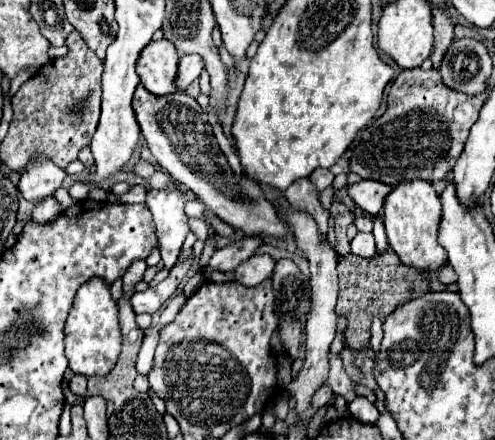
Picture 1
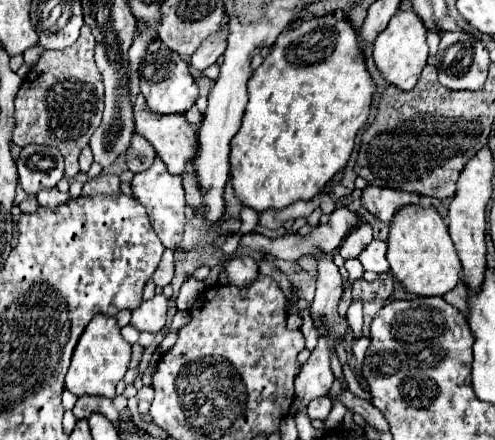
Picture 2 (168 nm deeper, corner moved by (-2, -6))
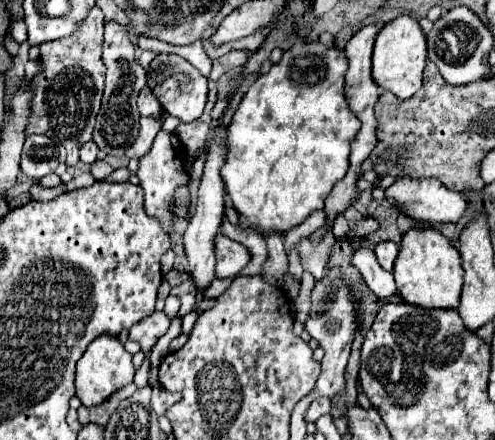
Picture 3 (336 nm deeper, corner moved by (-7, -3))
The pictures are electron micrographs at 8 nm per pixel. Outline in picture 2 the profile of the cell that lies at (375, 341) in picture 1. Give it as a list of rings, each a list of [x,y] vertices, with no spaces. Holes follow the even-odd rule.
[[[372,240],[358,256],[366,272],[386,272],[388,270],[388,260],[386,260],[386,242],[382,240]]]

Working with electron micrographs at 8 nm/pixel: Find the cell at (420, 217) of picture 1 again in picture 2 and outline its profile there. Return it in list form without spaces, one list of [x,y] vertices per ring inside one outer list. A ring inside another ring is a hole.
[[[408,204],[394,212],[388,234],[388,262],[396,280],[400,280],[408,292],[420,296],[442,296],[450,292],[462,270],[444,218],[434,206],[420,204]]]

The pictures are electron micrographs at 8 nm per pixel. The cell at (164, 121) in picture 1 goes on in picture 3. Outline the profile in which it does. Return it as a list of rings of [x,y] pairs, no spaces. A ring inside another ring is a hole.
[[[147,85],[139,91],[137,107],[139,107],[141,115],[151,115],[151,117],[159,117],[161,115],[161,113],[157,113],[157,111],[161,111],[161,105],[159,105],[159,101],[155,101],[155,95],[151,93],[151,89]]]

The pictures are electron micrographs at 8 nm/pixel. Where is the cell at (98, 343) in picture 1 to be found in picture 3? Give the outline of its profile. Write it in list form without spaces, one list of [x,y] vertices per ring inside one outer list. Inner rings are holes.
[[[97,337],[87,347],[85,355],[79,359],[77,377],[75,377],[75,387],[77,387],[75,395],[79,397],[79,401],[81,401],[83,407],[101,405],[115,391],[119,391],[125,385],[133,383],[133,375],[135,375],[135,367],[131,363],[131,353],[127,353],[123,349],[123,345],[119,343],[119,339],[117,337]]]

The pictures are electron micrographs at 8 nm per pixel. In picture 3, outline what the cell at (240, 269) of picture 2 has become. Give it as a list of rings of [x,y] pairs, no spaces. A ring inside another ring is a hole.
[[[215,235],[215,257],[217,257],[217,277],[235,277],[249,263],[249,251],[241,243],[231,241],[229,237]]]

